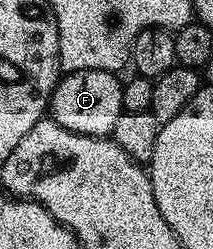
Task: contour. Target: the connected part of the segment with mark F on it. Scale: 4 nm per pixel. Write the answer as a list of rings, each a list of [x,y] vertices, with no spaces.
[[[100,69],[77,71],[60,76],[58,85],[51,92],[49,116],[61,127],[90,137],[111,137],[123,108],[123,81],[116,74]]]

